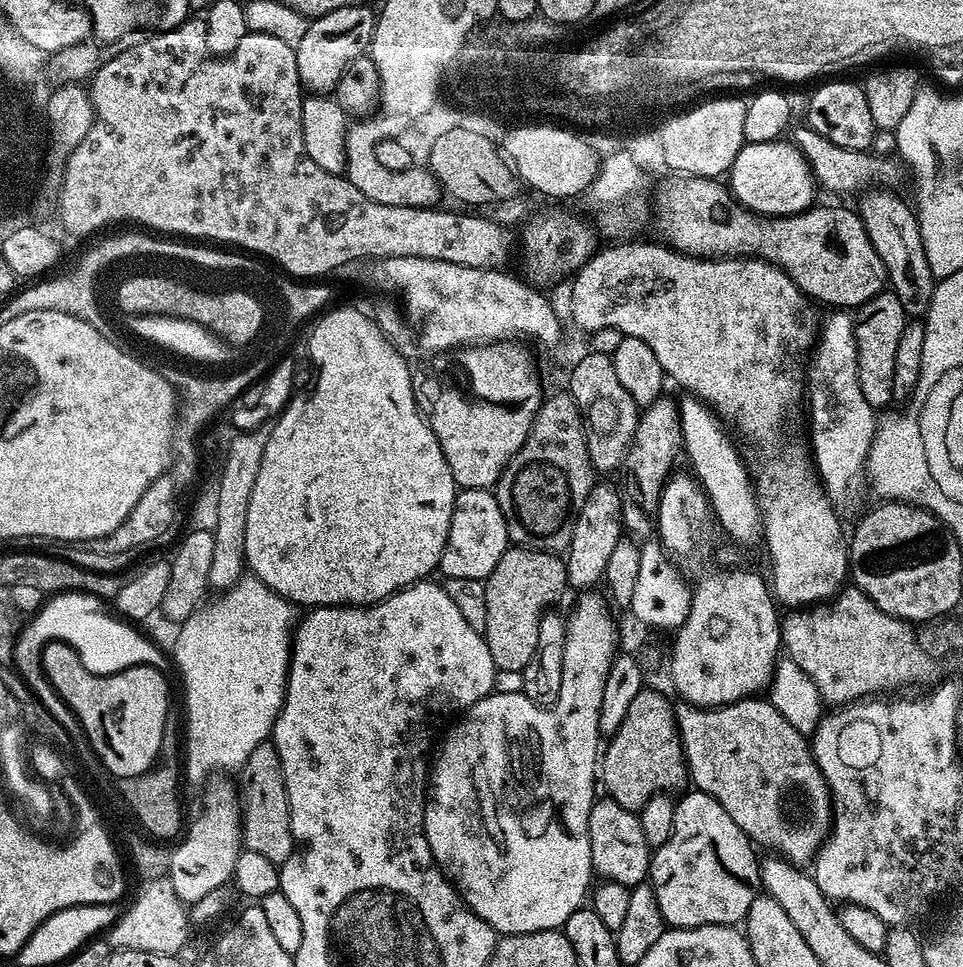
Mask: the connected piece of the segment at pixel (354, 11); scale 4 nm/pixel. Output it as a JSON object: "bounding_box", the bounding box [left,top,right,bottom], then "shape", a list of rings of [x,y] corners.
{"bounding_box":[295,4,377,94],"shape":[[[366,4],[338,8],[309,23],[304,36],[295,45],[300,83],[307,91],[314,94],[333,91],[349,62],[369,51],[377,17],[369,8]]]}

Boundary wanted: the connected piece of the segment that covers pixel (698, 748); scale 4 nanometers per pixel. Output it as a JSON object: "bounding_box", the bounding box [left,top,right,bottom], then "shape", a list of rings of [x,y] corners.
{"bounding_box":[674,698,833,866],"shape":[[[745,698],[733,704],[723,704],[720,708],[699,708],[697,704],[680,702],[675,705],[674,711],[676,713],[676,725],[680,731],[680,744],[684,747],[684,760],[688,763],[688,774],[691,783],[699,791],[713,796],[718,802],[718,806],[722,806],[722,810],[726,810],[726,814],[730,814],[730,818],[734,818],[734,822],[738,822],[738,826],[746,833],[753,845],[769,844],[772,847],[769,849],[773,853],[783,856],[791,864],[797,866],[807,865],[807,860],[809,863],[815,857],[816,851],[819,850],[821,844],[828,837],[833,811],[832,796],[828,793],[828,784],[818,770],[815,758],[812,757],[812,750],[806,736],[796,730],[783,717],[768,698]]]}

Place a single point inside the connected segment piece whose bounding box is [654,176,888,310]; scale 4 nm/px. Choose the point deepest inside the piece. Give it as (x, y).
(826, 252)

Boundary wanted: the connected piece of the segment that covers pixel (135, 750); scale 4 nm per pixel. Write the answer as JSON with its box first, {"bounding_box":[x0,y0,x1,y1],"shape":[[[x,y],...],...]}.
{"bounding_box":[42,640,170,774],"shape":[[[51,640],[44,648],[44,653],[42,654],[42,666],[44,667],[46,678],[52,684],[53,690],[68,703],[69,713],[80,719],[80,727],[83,735],[85,737],[88,735],[88,737],[86,737],[87,743],[90,744],[91,748],[97,752],[98,756],[104,759],[106,764],[112,767],[118,774],[135,774],[139,768],[144,768],[144,763],[148,760],[156,763],[157,748],[162,744],[163,723],[166,722],[166,716],[170,711],[170,705],[168,705],[168,684],[164,681],[163,674],[160,673],[161,669],[150,664],[133,663],[131,666],[124,666],[128,668],[122,669],[121,672],[108,672],[103,676],[100,672],[91,672],[91,670],[84,665],[83,658],[80,657],[70,645],[71,643],[62,640]]]}

